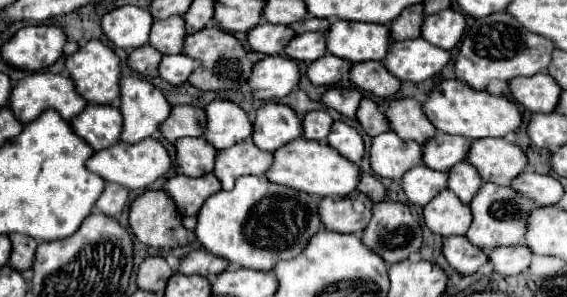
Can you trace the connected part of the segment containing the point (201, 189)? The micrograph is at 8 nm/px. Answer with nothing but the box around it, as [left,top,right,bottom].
[164,173,222,215]

